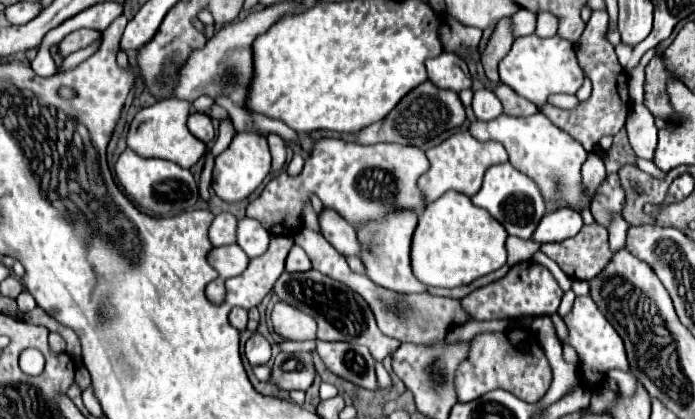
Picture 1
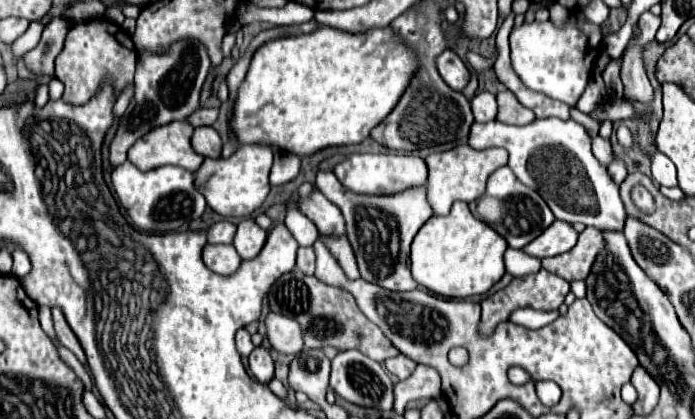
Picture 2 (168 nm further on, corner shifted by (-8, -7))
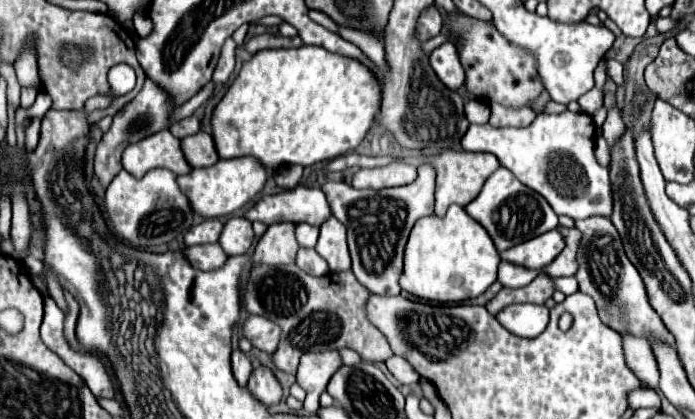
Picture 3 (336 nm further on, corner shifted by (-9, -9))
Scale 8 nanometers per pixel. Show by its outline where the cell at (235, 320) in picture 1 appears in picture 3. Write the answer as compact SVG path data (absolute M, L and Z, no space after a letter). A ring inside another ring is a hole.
M235 349L233 355L231 355L231 365L233 365L233 375L235 375L235 379L239 381L239 385L247 385L249 373L251 373L251 369L253 369L249 357L247 357L241 349Z

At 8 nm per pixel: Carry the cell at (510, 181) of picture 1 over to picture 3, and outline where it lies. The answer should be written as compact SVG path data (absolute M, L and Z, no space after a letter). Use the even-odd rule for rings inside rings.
M499 167L483 185L483 191L477 195L477 199L473 199L465 211L479 221L487 233L491 235L491 239L495 241L495 247L499 251L507 251L509 247L515 247L523 241L529 241L533 237L539 237L541 233L547 233L551 229L557 227L557 215L551 209L551 205L533 189L525 187L519 183L519 179L505 167ZM499 213L499 221L493 221L491 215Z

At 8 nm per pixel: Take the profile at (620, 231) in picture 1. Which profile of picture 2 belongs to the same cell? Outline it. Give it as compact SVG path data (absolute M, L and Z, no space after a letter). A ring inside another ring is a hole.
M534 119L528 125L506 125L500 121L474 123L468 145L472 149L488 149L490 145L508 151L508 167L528 187L532 187L548 203L554 217L566 223L584 223L596 229L622 231L626 211L618 195L618 185L598 163L590 149L588 131L574 119Z

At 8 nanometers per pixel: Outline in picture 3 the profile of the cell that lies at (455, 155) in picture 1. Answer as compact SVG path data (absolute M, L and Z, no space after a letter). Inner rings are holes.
M447 149L439 155L431 155L431 157L417 157L413 163L415 165L429 163L429 165L435 167L435 173L437 173L435 215L437 217L443 217L451 203L457 203L461 207L471 203L481 193L483 183L487 181L487 177L501 167L499 159L493 153L467 153L467 151L453 151L453 149Z

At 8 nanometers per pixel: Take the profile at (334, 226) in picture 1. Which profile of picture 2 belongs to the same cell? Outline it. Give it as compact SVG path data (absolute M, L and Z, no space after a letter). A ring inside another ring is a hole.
M314 189L308 197L298 197L298 211L302 211L322 235L344 235L346 225L340 209L328 201L318 189Z

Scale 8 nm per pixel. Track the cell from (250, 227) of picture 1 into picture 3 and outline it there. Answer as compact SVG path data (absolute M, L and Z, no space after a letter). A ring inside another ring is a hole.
M233 217L225 223L225 229L219 237L219 245L227 255L243 255L253 247L255 233L251 229L251 221L245 217Z

